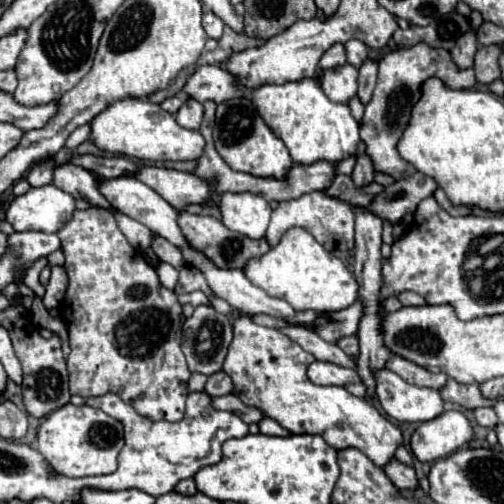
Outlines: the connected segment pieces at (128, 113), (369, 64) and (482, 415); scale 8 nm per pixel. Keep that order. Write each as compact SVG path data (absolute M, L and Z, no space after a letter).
M126 97L112 103L92 121L94 143L110 153L122 153L144 161L196 161L206 147L206 139L200 131L184 129L176 123L174 115L160 105Z
M366 59L362 63L362 67L358 69L358 97L360 101L366 105L372 97L372 89L376 83L376 75L378 75L378 61Z
M492 407L474 409L474 417L476 417L476 423L478 423L478 425L488 427L488 429L492 429L492 427L498 423L498 417L496 417L496 413L494 413Z

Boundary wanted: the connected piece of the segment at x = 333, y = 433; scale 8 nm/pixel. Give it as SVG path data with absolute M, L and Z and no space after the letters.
M248 317L234 321L234 339L228 347L224 373L234 381L234 395L250 407L262 409L264 417L274 419L290 433L318 433L330 447L360 449L374 465L384 469L396 449L402 445L402 431L366 399L354 397L336 385L316 385L308 379L306 369L314 361L300 345L290 341L278 329L258 327Z

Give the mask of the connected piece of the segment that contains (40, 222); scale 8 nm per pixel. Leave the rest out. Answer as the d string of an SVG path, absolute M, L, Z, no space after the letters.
M50 183L14 197L6 209L6 221L16 231L56 233L72 217L72 211L74 197Z

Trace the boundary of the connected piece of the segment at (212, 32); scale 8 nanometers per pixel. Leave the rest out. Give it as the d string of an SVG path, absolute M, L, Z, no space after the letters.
M206 11L204 17L202 17L202 27L204 27L208 37L220 39L222 37L222 29L224 29L224 21L218 15L214 15L212 11Z

